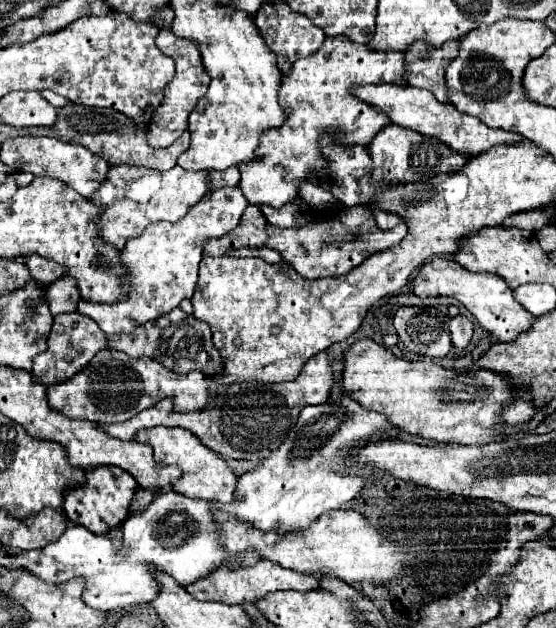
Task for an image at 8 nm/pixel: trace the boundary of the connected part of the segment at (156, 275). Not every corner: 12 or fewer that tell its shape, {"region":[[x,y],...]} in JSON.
{"region":[[213,190],[121,252],[127,302],[79,312],[105,334],[193,296],[205,242],[239,224],[245,196]]}

